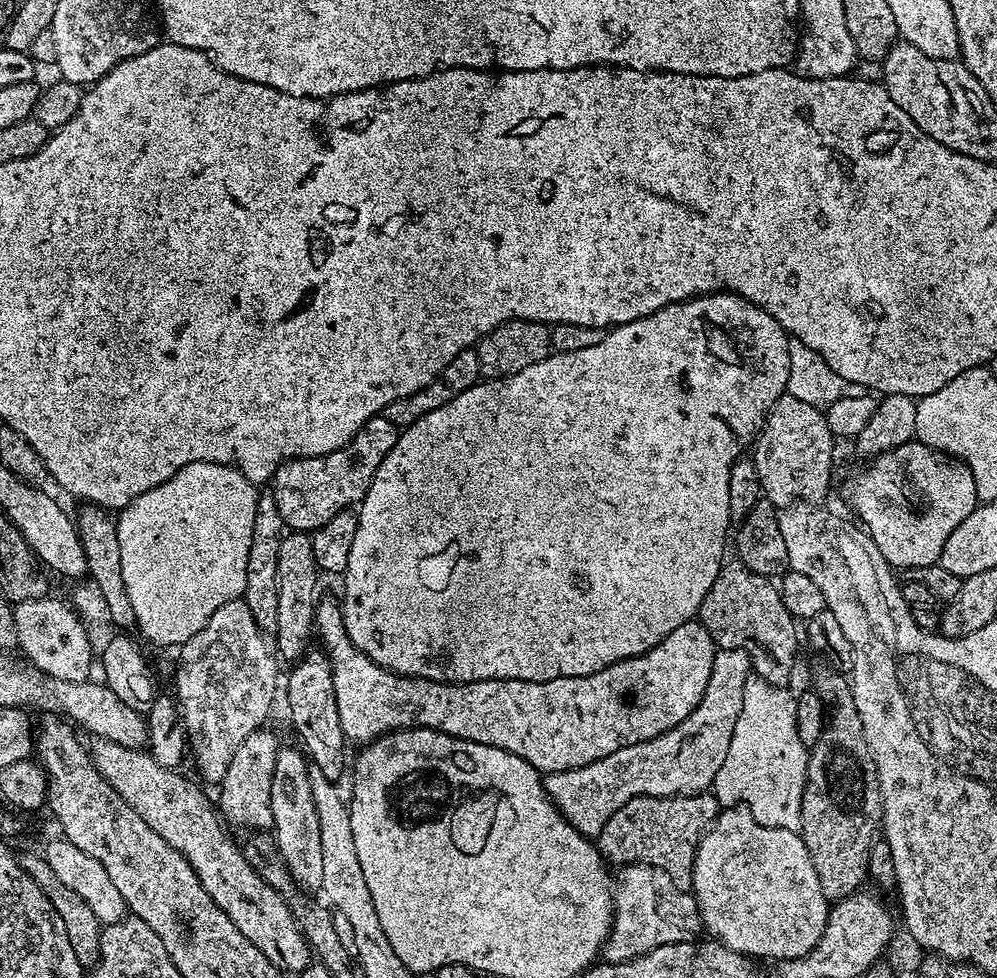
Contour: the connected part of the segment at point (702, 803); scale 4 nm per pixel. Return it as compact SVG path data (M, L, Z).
M711 791L696 796L635 796L602 826L598 837L600 854L612 866L649 864L660 868L675 888L691 892L696 847L721 808Z

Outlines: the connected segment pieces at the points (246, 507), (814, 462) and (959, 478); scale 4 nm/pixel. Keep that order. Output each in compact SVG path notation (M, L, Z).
M194 462L184 468L180 468L166 482L143 492L138 498L134 498L119 513L116 520L118 543L121 547L121 566L124 571L124 582L130 603L134 606L136 615L135 627L146 636L150 643L161 644L168 648L171 644L183 646L187 641L198 634L206 626L206 622L222 606L231 600L239 600L243 597L247 578L247 558L250 555L251 535L254 533L254 518L256 501L258 497L257 485L251 482L238 471L227 464L211 464L210 462Z
M787 394L780 396L764 417L760 435L750 452L763 499L780 510L799 504L823 505L820 503L832 488L832 455L836 452L832 443L834 437L821 409Z
M926 442L903 444L886 454L875 457L869 468L864 468L848 488L848 500L860 515L859 523L882 550L882 558L893 569L907 570L930 566L939 561L943 546L950 534L958 529L978 505L976 479L968 466L943 450L930 447Z

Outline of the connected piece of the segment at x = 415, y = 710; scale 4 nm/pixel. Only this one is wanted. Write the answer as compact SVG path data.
M326 598L319 601L316 608L315 631L318 633L319 640L321 638L324 642L324 645L322 645L323 651L332 664L332 677L334 678L335 694L338 698L338 718L342 718L342 730L344 731L345 737L347 737L351 743L353 740L356 746L367 746L371 744L373 740L378 740L380 737L386 736L388 733L401 728L436 728L439 732L445 732L446 734L457 736L463 740L482 742L483 744L489 744L495 748L506 750L510 754L522 758L530 766L534 766L537 772L541 774L561 772L562 770L574 770L578 766L586 766L590 762L598 762L602 758L614 754L614 750L622 750L626 746L634 746L638 742L646 742L650 738L658 738L662 734L669 732L674 726L678 726L678 722L685 720L702 702L702 698L706 694L706 682L710 678L710 672L714 666L714 658L718 651L715 642L712 641L706 629L696 620L688 620L682 626L678 626L678 630L674 630L674 634L662 638L662 642L658 642L658 646L654 646L646 654L635 656L634 658L626 658L622 662L614 662L594 674L575 676L574 678L554 678L550 682L483 680L482 682L474 682L473 684L454 685L446 684L442 680L423 680L420 676L400 676L397 672L392 671L391 668L383 668L380 664L375 664L369 656L360 652L359 649L352 645L346 632L346 626L344 625L344 613L341 605L337 603L337 601L336 604L332 600L326 600Z

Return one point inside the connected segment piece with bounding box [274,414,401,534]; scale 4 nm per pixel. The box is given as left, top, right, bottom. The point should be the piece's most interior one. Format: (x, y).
(310, 490)

